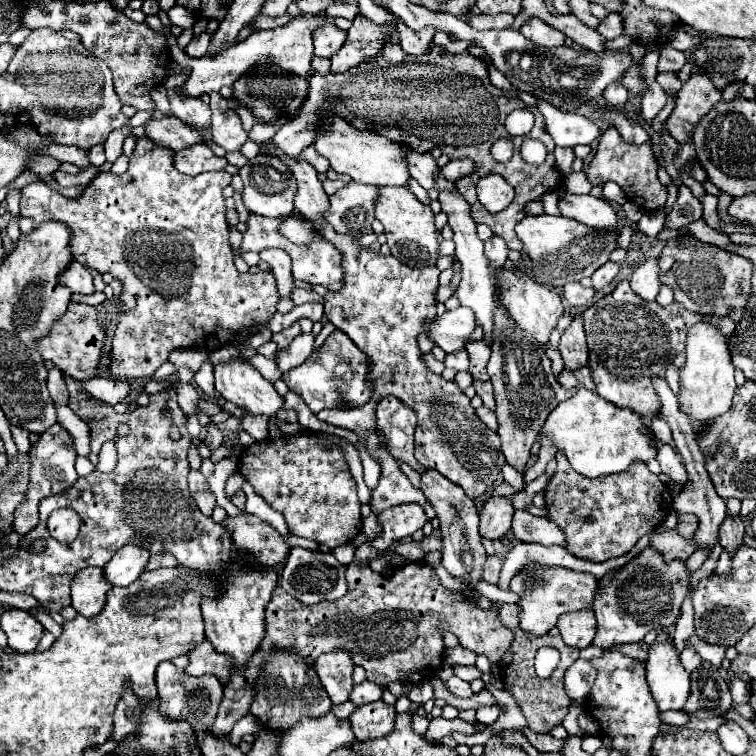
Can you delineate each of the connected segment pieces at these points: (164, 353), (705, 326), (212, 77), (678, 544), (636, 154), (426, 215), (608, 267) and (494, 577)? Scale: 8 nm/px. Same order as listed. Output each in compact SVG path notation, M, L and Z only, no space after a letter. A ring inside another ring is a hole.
M140 136L136 140L136 148L130 156L130 166L124 174L114 176L112 172L100 172L88 186L86 190L78 196L78 198L66 198L60 192L48 188L48 184L44 180L40 182L32 182L26 188L22 188L22 198L20 198L20 214L28 216L34 220L34 226L46 222L46 220L60 220L64 224L68 224L72 228L72 254L74 260L88 266L90 270L98 270L98 272L110 272L114 278L118 278L122 282L122 292L120 292L120 312L118 312L118 322L116 322L116 330L114 330L114 338L112 338L112 350L110 350L110 368L108 374L116 376L116 378L152 378L152 374L168 360L170 352L174 350L188 350L188 348L202 348L206 352L226 346L230 344L234 338L238 338L244 330L254 328L254 326L266 326L272 316L276 314L276 304L280 300L278 288L276 288L276 280L270 271L259 271L258 273L240 273L234 266L234 252L228 244L228 222L226 222L226 206L224 206L224 194L222 190L232 182L232 176L226 170L218 170L218 172L204 172L202 176L184 176L176 170L174 166L174 150L158 146L156 142L152 142L146 136Z
M708 318L696 322L688 330L686 364L680 372L680 386L682 386L682 392L678 398L680 408L694 420L696 432L704 428L708 420L724 414L732 404L736 382L734 382L734 364L730 358L728 338L714 324L710 324Z
M149 15L145 21L147 21L148 26L152 29L162 32L167 37L168 50L171 57L178 64L188 64L190 66L190 70L192 70L190 78L188 78L186 84L180 86L190 96L200 96L204 92L220 90L222 86L232 86L234 82L238 82L240 78L244 78L254 66L278 66L282 72L302 76L304 80L310 80L310 76L314 74L314 68L312 68L312 58L314 58L312 30L316 28L316 24L320 24L320 20L296 18L296 20L290 20L288 24L280 26L280 28L254 32L246 40L238 42L236 46L232 46L232 48L228 48L228 50L224 50L224 52L220 52L216 56L208 56L206 54L202 58L192 58L192 56L182 54L182 50L180 50L177 43L177 37L162 26L157 15Z
M666 532L666 534L656 534L650 544L654 548L660 548L660 552L664 552L666 560L678 558L678 560L686 560L690 558L690 554L698 548L698 542L694 538L684 538L680 532Z
M606 128L604 134L600 136L598 150L588 166L588 182L592 186L602 186L604 182L612 180L624 190L628 200L638 202L638 206L646 204L648 210L656 210L662 208L668 198L666 186L660 184L656 170L658 164L656 158L652 156L652 148L632 148L632 144L624 144L624 140L620 140L620 134L616 134L614 128Z
M404 186L382 188L380 200L375 209L375 218L382 222L391 254L394 254L400 262L412 268L426 268L436 264L440 242L438 242L438 232L434 224L434 212L430 210L430 206L418 202L418 198L408 188Z
M608 262L608 264L600 266L600 268L592 274L592 288L594 288L594 290L602 290L604 286L608 286L608 284L614 280L614 276L618 274L618 270L620 270L620 266L614 264L614 262Z
M488 556L486 564L484 564L484 572L482 572L482 580L490 584L498 584L498 576L502 570L504 560L500 556Z

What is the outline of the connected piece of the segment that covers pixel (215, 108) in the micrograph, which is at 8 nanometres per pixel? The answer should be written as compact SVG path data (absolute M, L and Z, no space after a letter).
M220 92L210 94L210 110L212 110L212 140L224 150L240 150L240 146L248 140L242 130L242 120L236 110L228 104Z

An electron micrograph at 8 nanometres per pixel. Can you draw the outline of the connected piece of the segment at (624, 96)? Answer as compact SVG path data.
M612 82L604 90L604 100L606 100L606 106L622 108L626 104L626 100L628 100L628 90L622 86L622 82Z

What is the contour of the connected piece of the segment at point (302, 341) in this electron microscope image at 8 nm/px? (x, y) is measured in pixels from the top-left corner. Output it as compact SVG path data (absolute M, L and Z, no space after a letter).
M302 334L302 336L296 336L296 340L292 340L292 344L288 348L278 350L278 356L276 356L278 370L282 374L286 374L292 368L300 366L310 356L312 342L314 342L314 336L312 334Z

